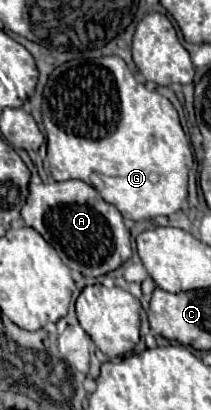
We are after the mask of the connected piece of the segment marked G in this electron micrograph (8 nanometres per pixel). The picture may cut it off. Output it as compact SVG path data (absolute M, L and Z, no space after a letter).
M121 57L59 65L43 91L43 125L53 179L81 179L93 185L125 219L173 215L187 199L187 175L194 156L179 115L167 97L139 83Z

